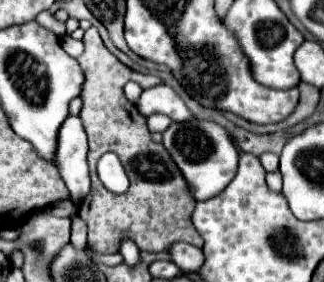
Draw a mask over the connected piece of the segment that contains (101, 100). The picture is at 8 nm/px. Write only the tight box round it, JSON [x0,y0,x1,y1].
[78,27,202,253]

